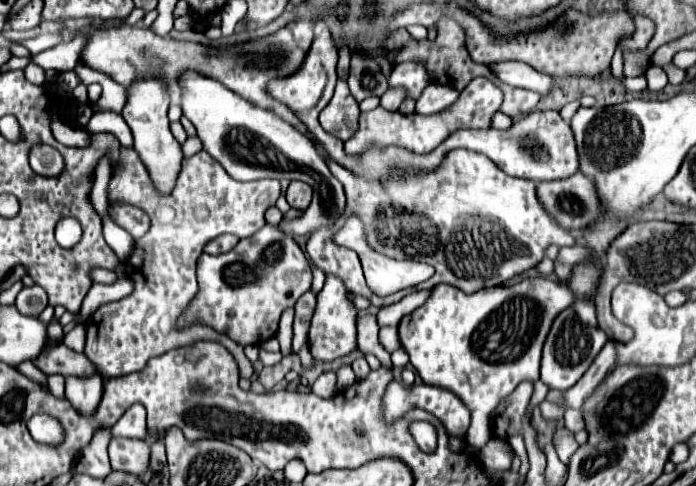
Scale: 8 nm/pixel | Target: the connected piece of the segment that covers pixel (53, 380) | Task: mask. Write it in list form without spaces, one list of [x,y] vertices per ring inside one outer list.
[[[60,374],[48,376],[48,386],[56,398],[64,398],[64,376],[60,376]]]

